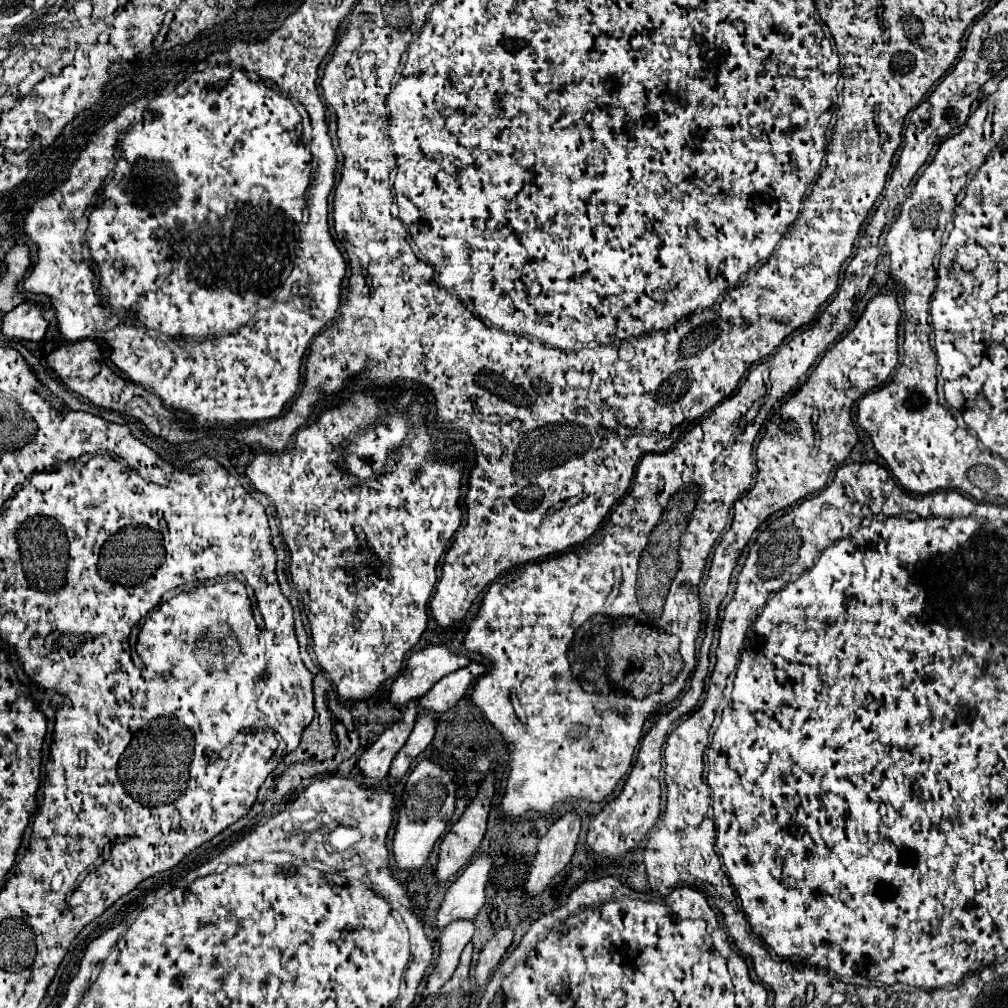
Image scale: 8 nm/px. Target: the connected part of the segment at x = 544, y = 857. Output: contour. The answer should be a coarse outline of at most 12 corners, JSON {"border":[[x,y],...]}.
{"border":[[566,812],[538,844],[522,888],[538,896],[576,850],[580,818]]}

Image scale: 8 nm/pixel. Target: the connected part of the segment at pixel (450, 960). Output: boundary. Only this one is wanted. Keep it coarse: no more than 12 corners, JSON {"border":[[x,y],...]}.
{"border":[[454,920],[440,936],[440,956],[422,1000],[450,980],[474,922]]}

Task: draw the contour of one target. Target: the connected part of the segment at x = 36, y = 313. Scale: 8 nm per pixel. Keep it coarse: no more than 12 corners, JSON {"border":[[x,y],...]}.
{"border":[[22,302],[2,318],[2,334],[38,342],[48,322],[36,302]]}

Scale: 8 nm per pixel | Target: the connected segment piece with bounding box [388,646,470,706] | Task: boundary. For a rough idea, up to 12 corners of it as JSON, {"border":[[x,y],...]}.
{"border":[[446,646],[408,658],[392,682],[394,706],[424,696],[440,678],[470,660]]}

